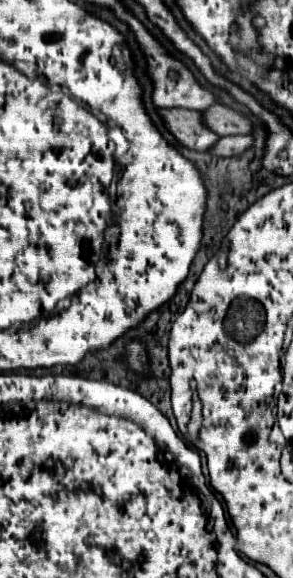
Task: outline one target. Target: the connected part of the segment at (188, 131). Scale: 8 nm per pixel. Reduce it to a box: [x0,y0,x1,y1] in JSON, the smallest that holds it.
[160,109,220,151]

